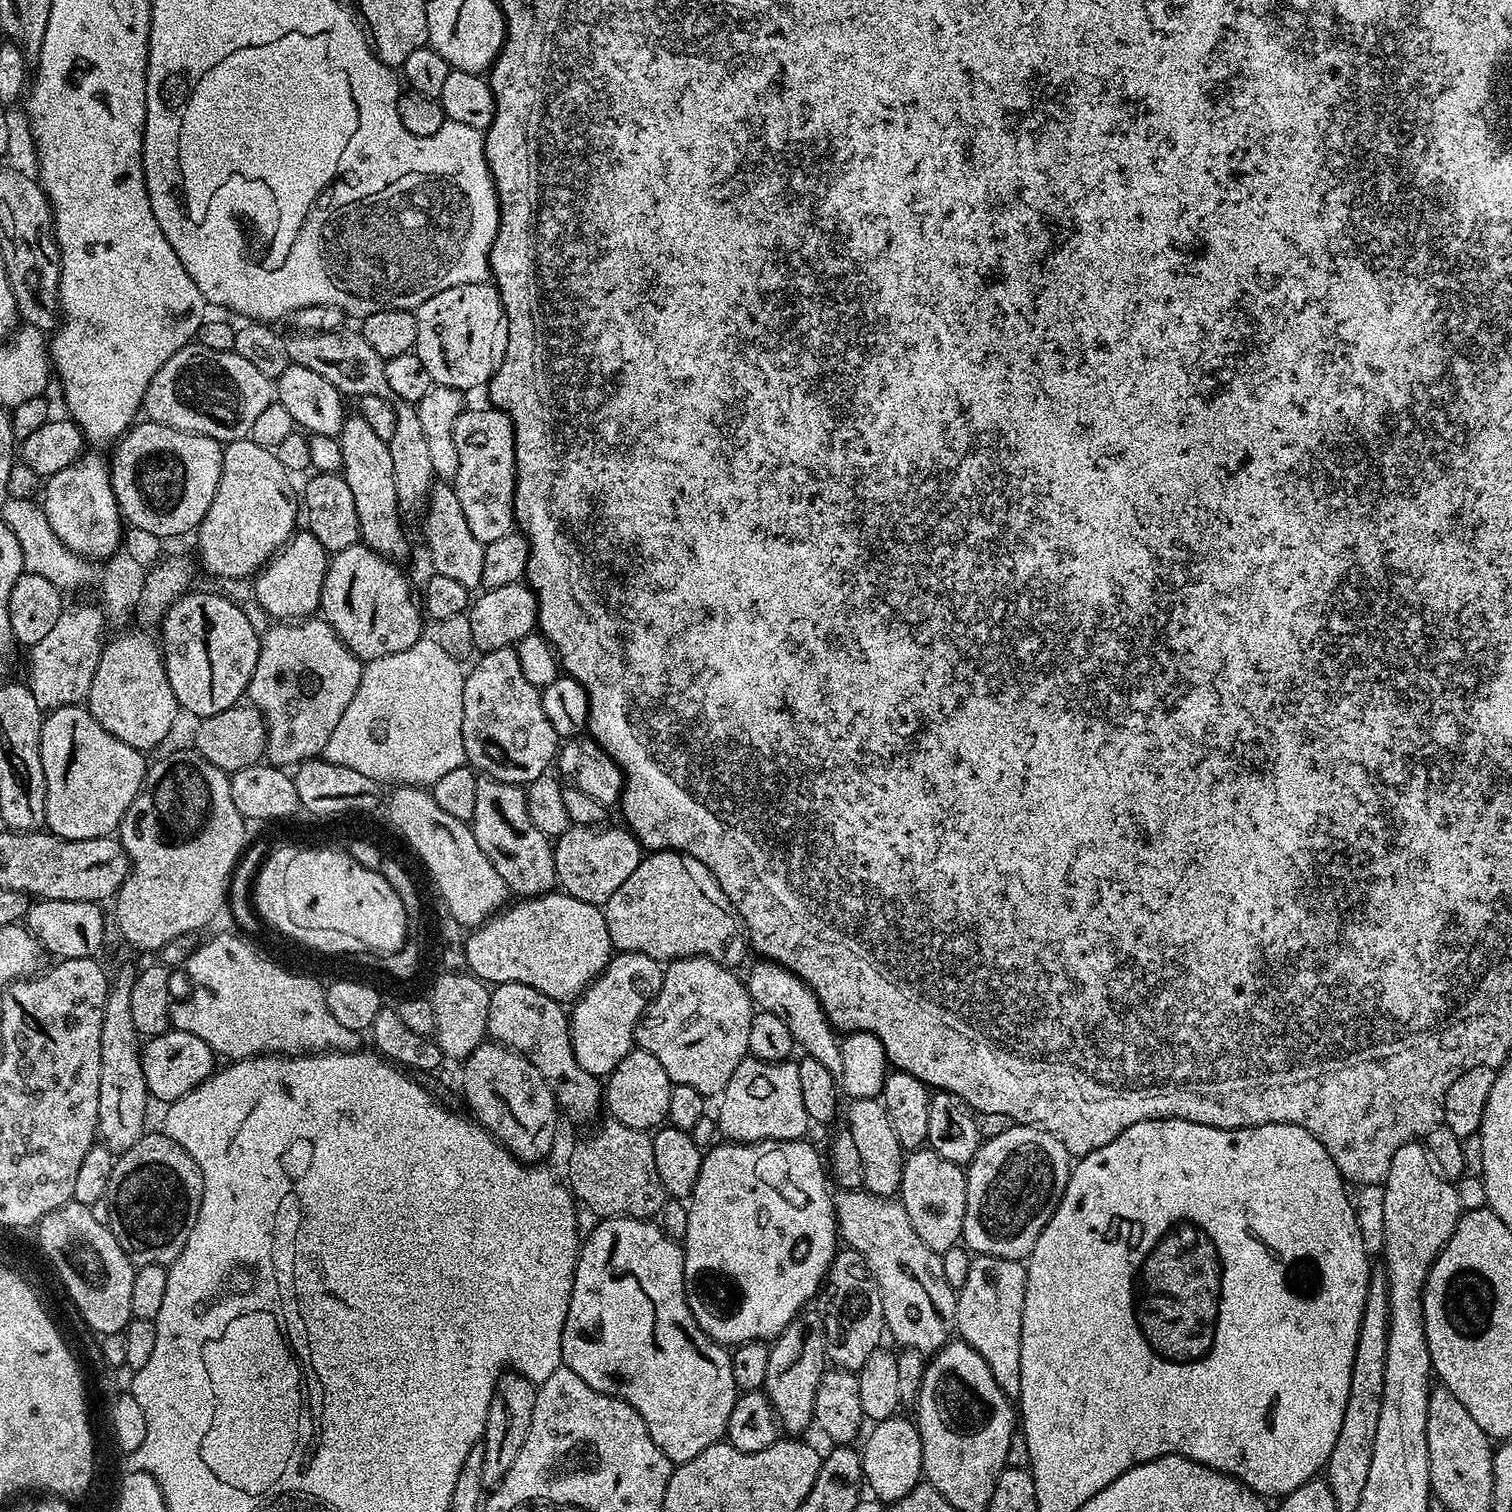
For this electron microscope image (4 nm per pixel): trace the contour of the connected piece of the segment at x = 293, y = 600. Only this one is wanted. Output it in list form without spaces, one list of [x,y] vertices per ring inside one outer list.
[[[300,530],[293,535],[292,539],[256,573],[256,600],[269,612],[276,622],[292,622],[297,618],[308,618],[319,609],[322,598],[322,582],[326,578],[330,553],[314,538],[314,534],[307,530]]]

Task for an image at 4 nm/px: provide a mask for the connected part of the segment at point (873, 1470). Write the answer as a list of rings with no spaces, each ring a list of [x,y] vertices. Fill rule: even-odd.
[[[897,1414],[875,1421],[871,1425],[872,1433],[863,1437],[865,1440],[860,1452],[860,1465],[864,1471],[864,1484],[872,1487],[871,1495],[880,1502],[906,1498],[906,1494],[910,1494],[910,1490],[922,1480],[922,1438],[915,1423],[911,1419],[903,1420],[902,1417]]]

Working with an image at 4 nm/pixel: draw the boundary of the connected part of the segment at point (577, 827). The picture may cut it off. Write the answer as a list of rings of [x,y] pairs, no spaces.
[[[572,824],[563,834],[555,837],[552,849],[559,887],[568,895],[597,906],[604,905],[610,898],[610,894],[614,894],[614,890],[618,890],[618,886],[622,886],[622,882],[626,882],[626,878],[630,878],[634,870],[638,870],[642,859],[642,845],[627,827],[604,827],[594,824]]]

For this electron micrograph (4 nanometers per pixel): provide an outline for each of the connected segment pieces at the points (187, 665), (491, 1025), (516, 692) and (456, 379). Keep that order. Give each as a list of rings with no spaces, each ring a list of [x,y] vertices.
[[[196,591],[181,596],[163,613],[164,625],[158,631],[158,640],[162,645],[166,678],[170,680],[170,690],[174,690],[174,698],[185,713],[203,718],[241,703],[254,674],[254,666],[258,664],[261,633],[256,632],[251,618],[234,601],[216,592]]]
[[[518,982],[495,985],[490,991],[488,1011],[488,1036],[495,1043],[504,1044],[522,1054],[538,1070],[556,1095],[561,1113],[564,1112],[576,1124],[588,1124],[602,1112],[602,1084],[580,1064],[572,1048],[570,1016],[561,1001]]]
[[[515,647],[485,652],[467,669],[462,686],[462,744],[464,759],[477,773],[489,780],[527,786],[534,778],[545,775],[553,767],[562,737],[550,726],[546,710],[542,708],[541,689],[530,684],[518,660]]]
[[[495,283],[450,286],[450,290],[434,294],[434,298],[426,298],[426,302],[422,302],[415,313],[418,338],[414,351],[418,358],[422,358],[422,366],[426,366],[426,374],[430,374],[433,385],[441,384],[465,394],[471,393],[471,388],[483,389],[502,362],[508,341],[506,310]]]

